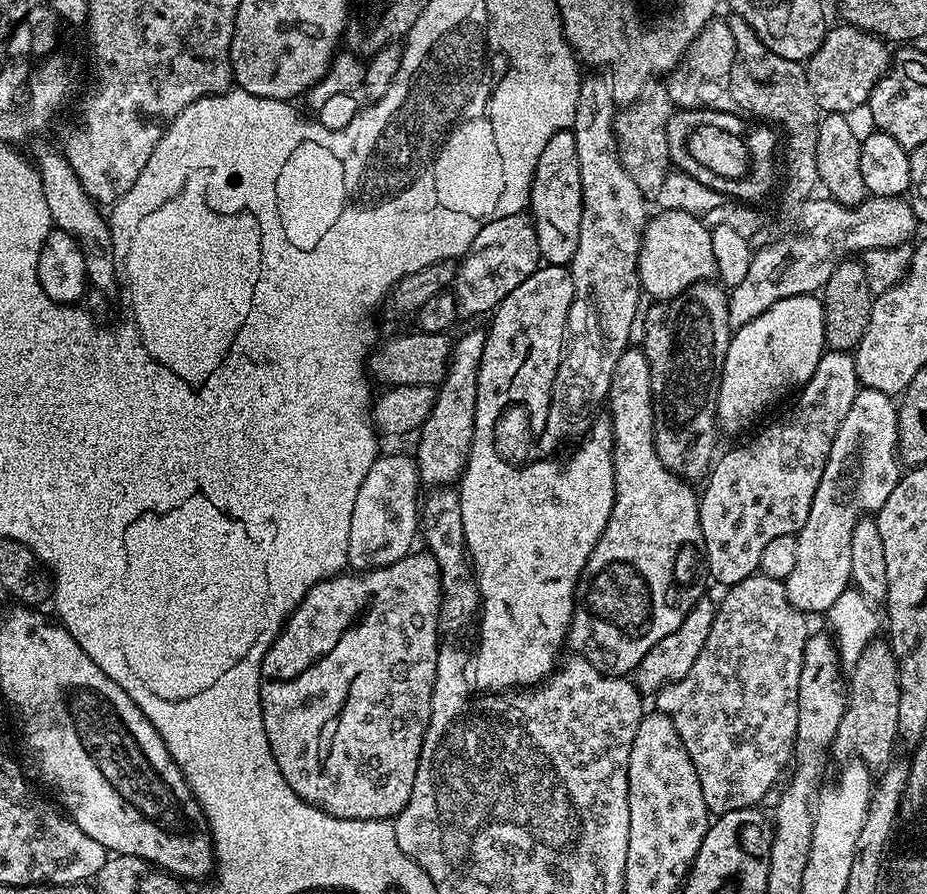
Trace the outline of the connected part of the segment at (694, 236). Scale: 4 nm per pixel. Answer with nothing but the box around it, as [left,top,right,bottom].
[640,210,717,302]

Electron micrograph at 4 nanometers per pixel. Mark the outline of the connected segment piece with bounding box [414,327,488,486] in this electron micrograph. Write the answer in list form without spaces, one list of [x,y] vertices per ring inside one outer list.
[[[483,327],[472,328],[461,340],[457,339],[452,346],[452,360],[448,363],[448,372],[436,388],[434,410],[430,410],[430,418],[420,427],[414,451],[414,459],[420,471],[420,482],[424,486],[452,486],[464,475],[464,467],[468,465],[468,451],[474,438],[474,418],[478,402],[478,370],[482,366],[482,350],[488,342],[487,331]]]

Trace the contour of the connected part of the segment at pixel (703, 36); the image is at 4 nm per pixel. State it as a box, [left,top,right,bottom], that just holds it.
[664,20,734,110]

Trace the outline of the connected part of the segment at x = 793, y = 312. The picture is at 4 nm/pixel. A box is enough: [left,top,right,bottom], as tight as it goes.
[716,294,825,432]

